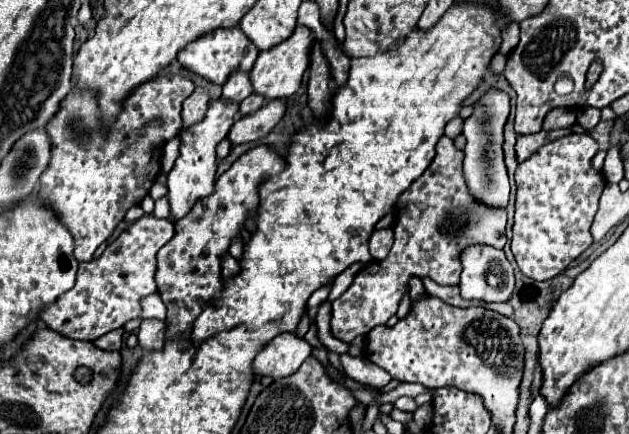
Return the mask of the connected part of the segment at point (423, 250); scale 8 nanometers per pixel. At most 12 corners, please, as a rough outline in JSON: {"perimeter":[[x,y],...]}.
{"perimeter":[[442,137],[394,207],[394,245],[332,303],[350,343],[396,315],[410,277],[460,283],[470,245],[506,245],[506,209],[468,191]]}

